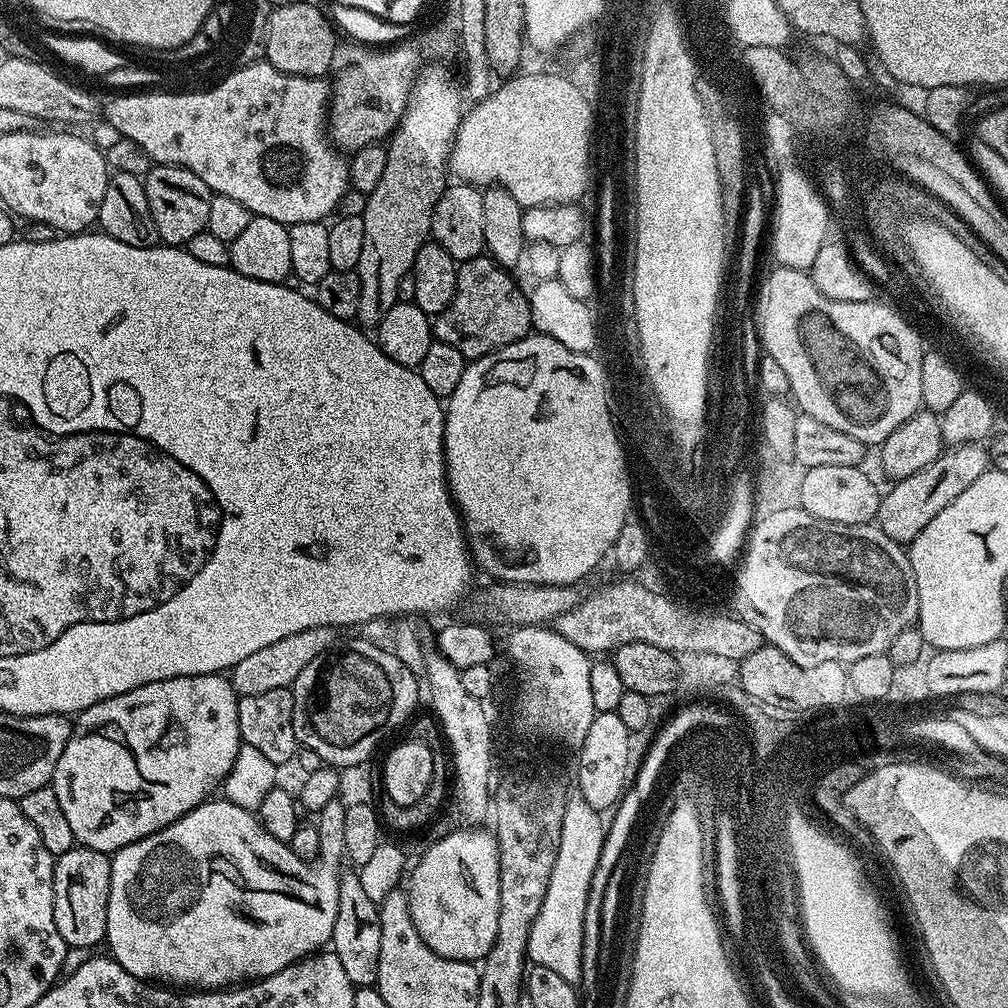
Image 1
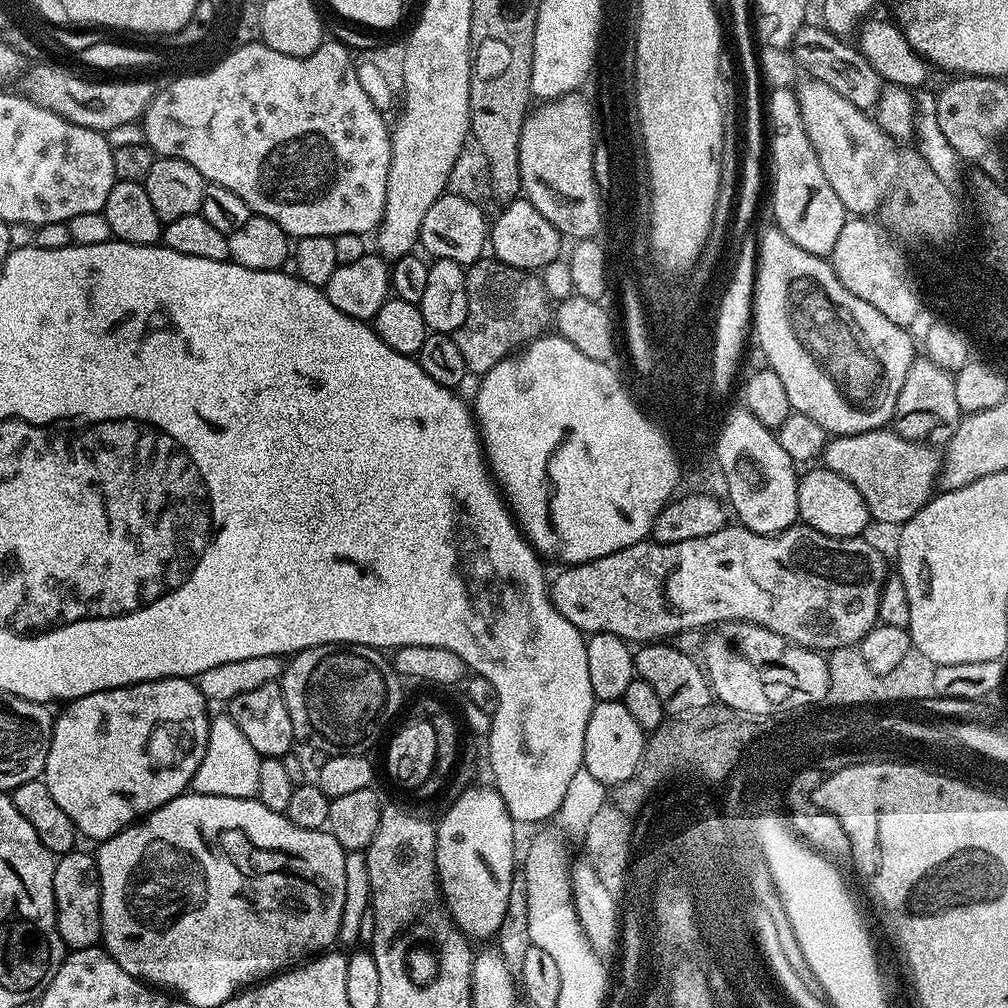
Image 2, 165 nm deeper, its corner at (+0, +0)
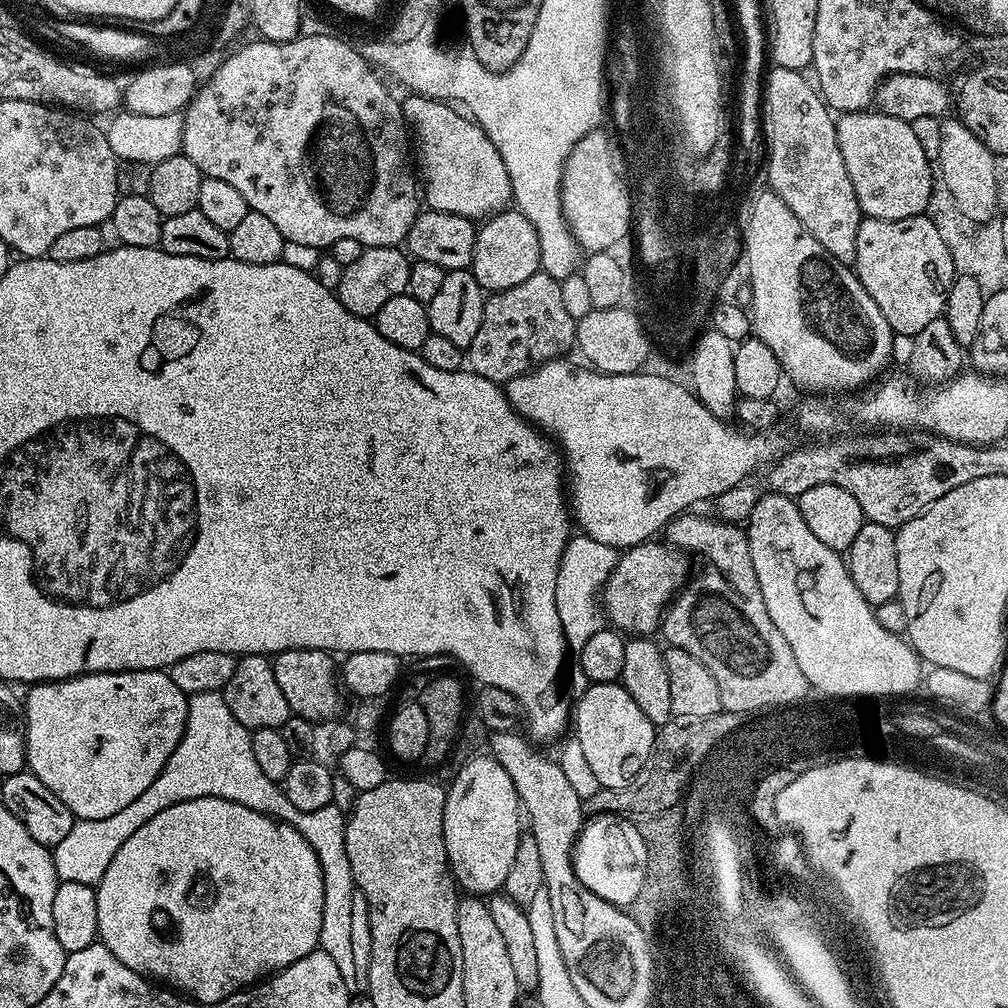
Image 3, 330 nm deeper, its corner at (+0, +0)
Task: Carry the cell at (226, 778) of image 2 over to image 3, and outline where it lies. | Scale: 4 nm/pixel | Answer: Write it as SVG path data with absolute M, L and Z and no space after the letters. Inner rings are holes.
M195 692L193 696L188 697L186 726L174 754L170 754L170 758L166 762L166 766L162 766L158 778L154 778L154 782L150 782L150 786L146 786L146 790L142 790L142 794L138 794L138 798L134 798L134 802L130 802L130 806L118 810L118 814L110 814L110 818L76 820L73 823L70 834L66 834L66 838L62 838L62 842L58 842L52 852L57 877L66 882L82 882L93 886L99 884L102 874L106 874L106 869L114 859L114 854L118 854L122 842L126 842L126 838L130 838L130 834L134 834L134 830L146 826L146 822L150 822L150 818L154 818L154 814L166 810L166 806L174 806L178 802L207 796L238 802L250 810L260 812L263 816L283 820L285 824L296 828L298 834L302 834L302 838L306 838L306 842L310 842L310 846L314 850L314 854L318 854L318 862L322 866L322 930L318 948L319 951L330 954L330 959L336 963L342 974L342 982L346 982L346 990L350 994L355 993L359 989L356 987L359 984L361 987L362 984L361 973L360 976L356 973L358 889L354 882L354 870L350 870L350 858L346 854L345 811L333 803L322 806L322 810L313 812L303 812L295 808L290 803L290 798L286 798L283 787L277 781L266 778L266 774L262 774L262 770L254 758L252 732L246 726L242 726L242 722L238 722L238 718L234 718L234 714L230 714L230 706L226 706L220 692Z

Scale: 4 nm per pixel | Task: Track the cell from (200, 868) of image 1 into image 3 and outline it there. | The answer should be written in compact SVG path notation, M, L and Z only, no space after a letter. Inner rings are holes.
M207 796L194 798L186 802L178 802L174 806L166 806L146 826L134 830L126 842L122 842L118 854L114 854L106 874L102 874L100 883L95 885L96 901L98 902L98 940L105 944L122 962L122 966L130 966L138 975L151 978L156 982L167 982L173 989L183 990L191 999L201 1005L210 1006L214 1002L233 996L280 969L298 962L298 958L306 958L306 954L317 951L322 930L322 866L318 862L318 854L298 834L298 830L283 820L274 820L263 816L260 812L250 810L238 802L230 802L222 798Z

